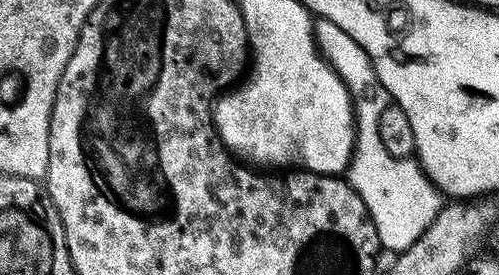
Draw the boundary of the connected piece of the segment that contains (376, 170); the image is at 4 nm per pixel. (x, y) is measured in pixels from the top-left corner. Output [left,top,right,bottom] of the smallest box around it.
[315,20,441,253]

